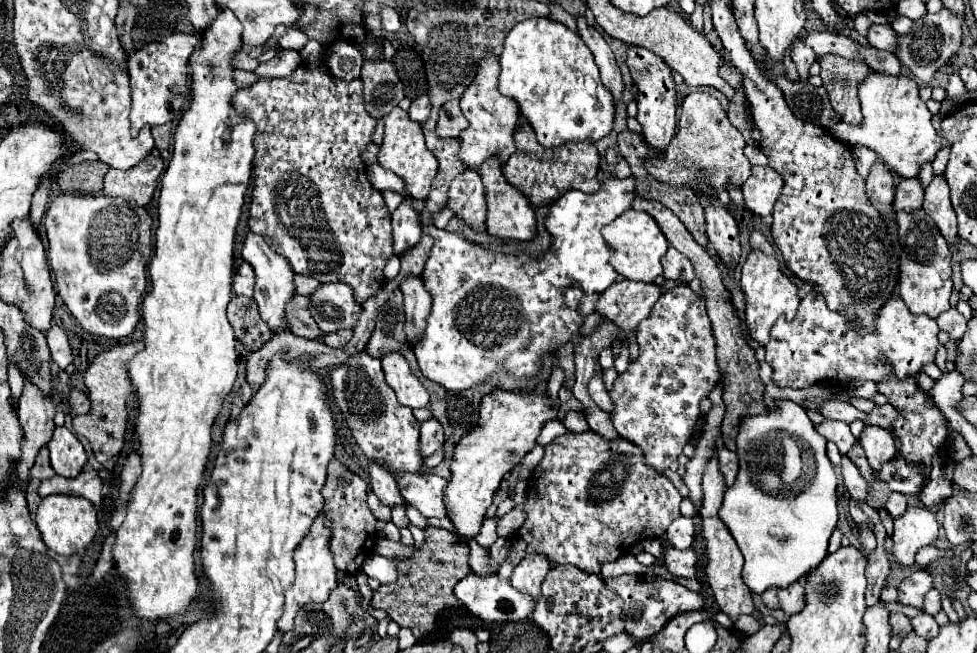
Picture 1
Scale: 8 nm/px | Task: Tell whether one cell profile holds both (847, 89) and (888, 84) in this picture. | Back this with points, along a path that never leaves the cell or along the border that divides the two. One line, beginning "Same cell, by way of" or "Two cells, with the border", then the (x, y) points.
Two cells, with the border (841, 123), (862, 123), (862, 109), (860, 99), (858, 96), (858, 88), (860, 80), (863, 80), (864, 76), (867, 76), (870, 73), (870, 70)

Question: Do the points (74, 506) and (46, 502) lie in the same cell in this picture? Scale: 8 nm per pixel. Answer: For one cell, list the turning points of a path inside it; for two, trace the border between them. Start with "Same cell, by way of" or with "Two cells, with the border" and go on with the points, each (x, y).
Same cell, by way of (61, 515)

